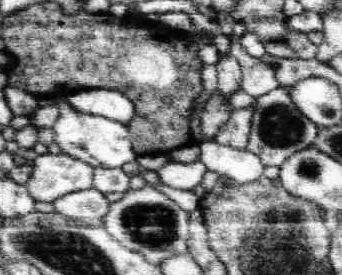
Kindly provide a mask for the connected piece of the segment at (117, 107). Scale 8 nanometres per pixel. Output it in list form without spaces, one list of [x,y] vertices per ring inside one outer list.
[[[99,87],[96,90],[80,91],[79,94],[66,96],[65,99],[78,112],[105,116],[125,124],[129,123],[135,115],[134,103],[117,90]]]

